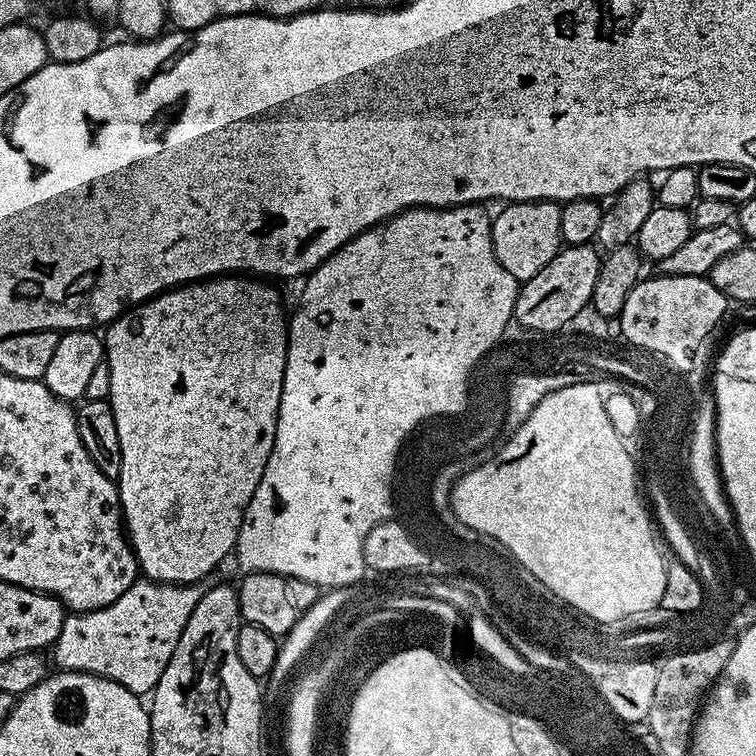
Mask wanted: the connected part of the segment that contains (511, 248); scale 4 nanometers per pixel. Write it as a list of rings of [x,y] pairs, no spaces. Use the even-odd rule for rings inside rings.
[[[535,200],[521,204],[505,203],[492,220],[492,245],[498,262],[518,282],[534,278],[560,253],[562,247],[561,205],[554,200]]]

